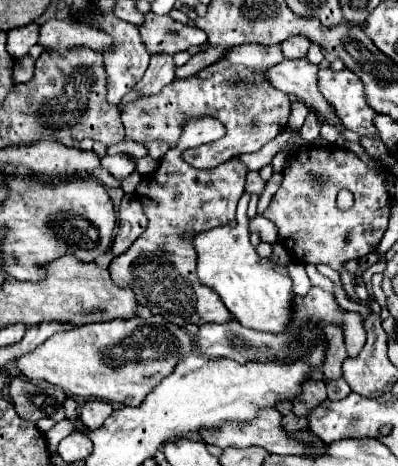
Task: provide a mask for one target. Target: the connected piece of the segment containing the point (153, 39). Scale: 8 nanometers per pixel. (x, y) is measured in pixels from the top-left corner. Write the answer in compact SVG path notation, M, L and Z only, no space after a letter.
M153 12L145 14L145 22L139 26L141 40L147 52L153 54L175 54L187 50L189 46L199 46L207 42L201 28L175 22L171 16L157 16Z

